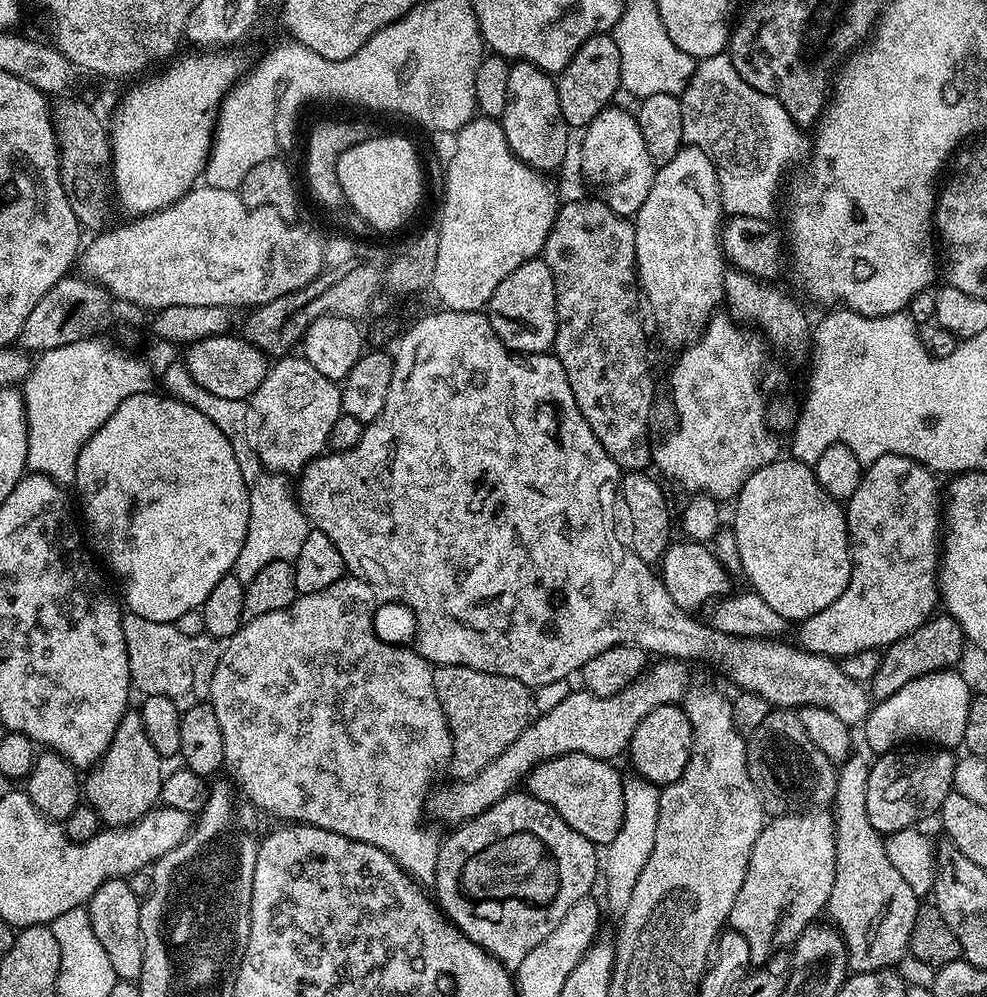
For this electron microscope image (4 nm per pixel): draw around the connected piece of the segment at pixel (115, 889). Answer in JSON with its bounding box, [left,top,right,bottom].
[86,878,144,981]

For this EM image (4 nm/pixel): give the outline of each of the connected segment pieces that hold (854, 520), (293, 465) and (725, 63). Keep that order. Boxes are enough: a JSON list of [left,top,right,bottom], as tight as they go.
[[798,454,942,658],[247,356,343,475],[680,54,800,218]]

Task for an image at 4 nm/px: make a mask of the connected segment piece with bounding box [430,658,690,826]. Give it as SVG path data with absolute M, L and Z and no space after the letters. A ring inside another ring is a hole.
M660 658L651 665L650 670L616 696L595 696L587 690L569 691L568 696L562 698L558 706L554 706L554 710L537 715L524 729L524 733L477 776L452 782L449 788L441 792L433 791L430 796L431 815L433 812L438 819L445 820L448 826L459 826L465 820L473 820L502 797L509 795L519 785L516 783L519 780L521 783L539 764L571 752L611 761L616 758L612 756L619 752L621 755L627 749L634 730L638 730L638 722L642 722L646 714L658 706L683 701L684 693L690 687L688 668L685 661Z

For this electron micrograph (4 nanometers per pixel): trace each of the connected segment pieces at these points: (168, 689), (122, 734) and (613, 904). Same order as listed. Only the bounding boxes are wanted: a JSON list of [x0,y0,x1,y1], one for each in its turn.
[[122,611,221,713],[82,710,162,828],[602,774,661,914]]

